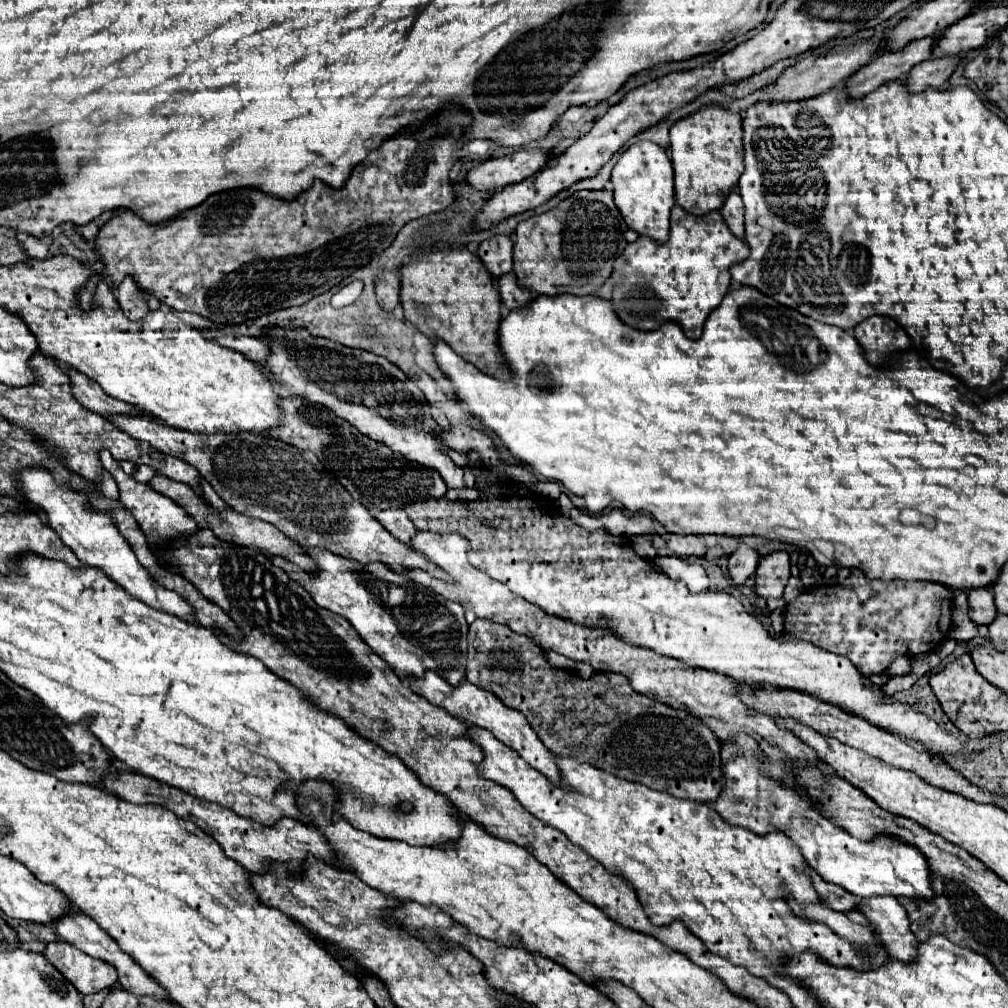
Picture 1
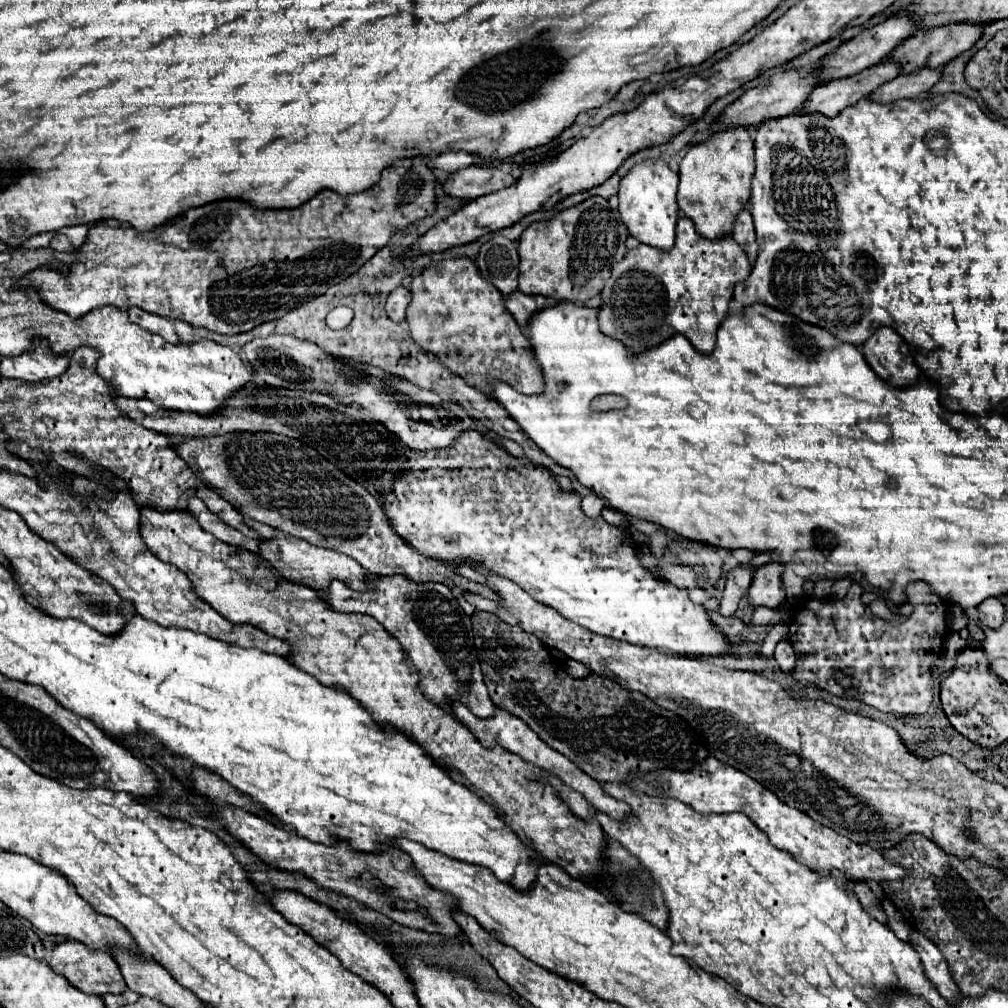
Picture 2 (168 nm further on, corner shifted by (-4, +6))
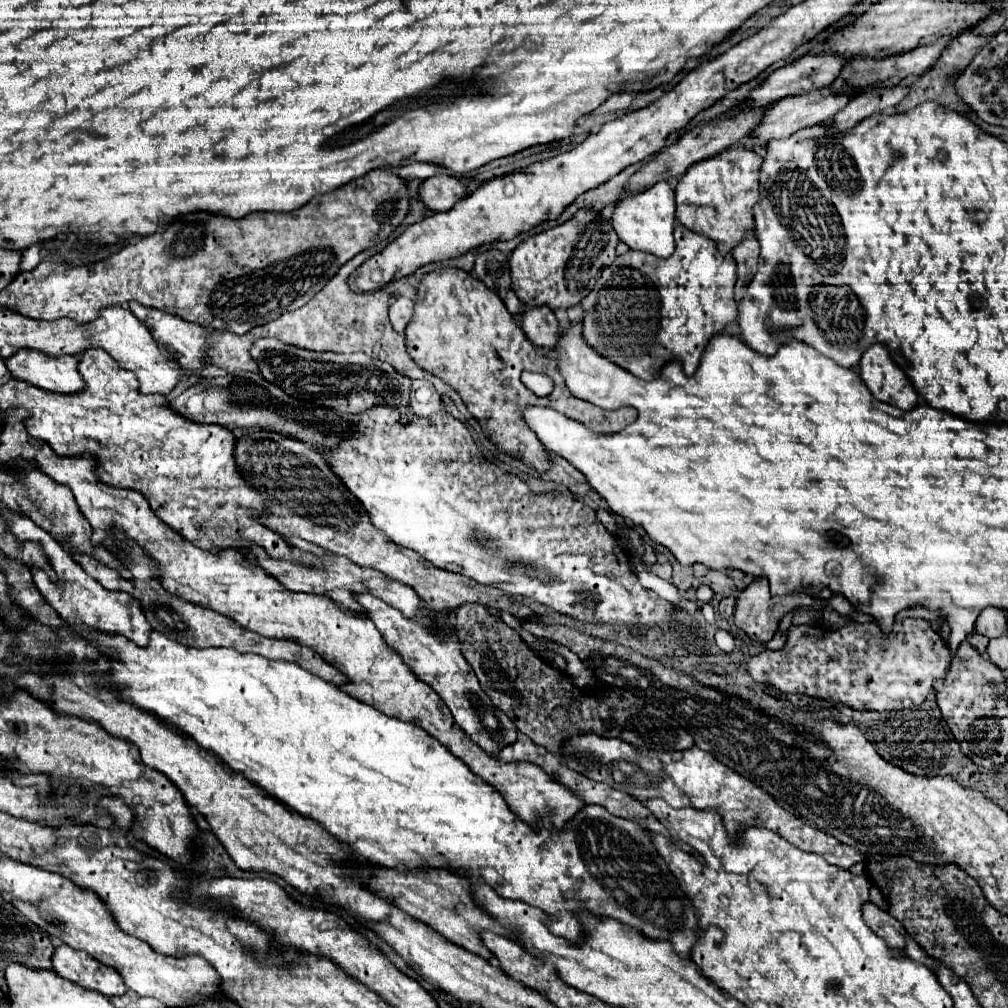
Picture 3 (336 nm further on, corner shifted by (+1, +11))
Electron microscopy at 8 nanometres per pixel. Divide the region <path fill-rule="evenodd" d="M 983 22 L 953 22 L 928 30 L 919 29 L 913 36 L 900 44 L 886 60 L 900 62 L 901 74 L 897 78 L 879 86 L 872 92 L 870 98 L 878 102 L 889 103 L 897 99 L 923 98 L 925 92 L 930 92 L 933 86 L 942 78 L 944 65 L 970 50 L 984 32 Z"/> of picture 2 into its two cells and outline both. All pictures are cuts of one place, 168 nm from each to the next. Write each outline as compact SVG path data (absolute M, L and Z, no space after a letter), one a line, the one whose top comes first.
M953 22L928 30L919 29L913 36L900 44L886 60L896 60L900 62L901 74L910 74L913 70L922 67L936 68L961 56L964 52L970 50L984 32L985 23L983 22Z
M944 65L936 68L922 67L910 74L900 74L897 78L879 86L872 92L870 98L878 102L889 103L897 99L923 98L925 92L930 92L933 86L942 78Z

